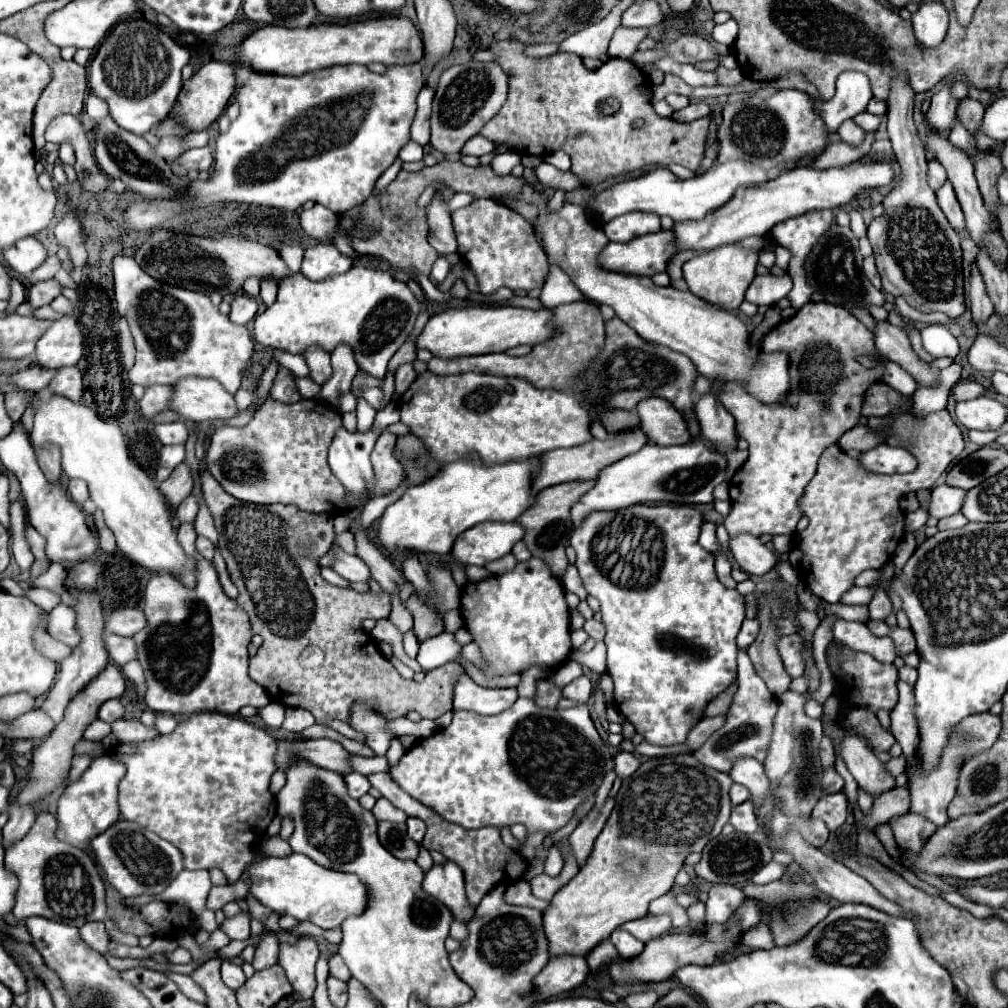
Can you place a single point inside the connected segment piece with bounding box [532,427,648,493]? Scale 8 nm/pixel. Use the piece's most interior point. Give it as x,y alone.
585,461

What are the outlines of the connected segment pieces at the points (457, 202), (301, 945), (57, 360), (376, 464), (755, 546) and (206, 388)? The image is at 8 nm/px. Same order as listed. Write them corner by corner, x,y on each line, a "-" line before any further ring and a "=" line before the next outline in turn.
454,193
454,197
450,197
448,201
442,199
440,195
434,195
432,201
426,207
426,217
428,217
428,241
430,245
440,253
456,253
456,237
452,231
452,223
450,223
450,215
454,209
466,207
474,201
474,195
470,193
=
300,937
296,945
280,945
280,965
290,979
294,999
312,999
316,989
314,967
318,955
320,951
312,937
=
74,315
60,317
36,343
36,361
46,369
76,365
84,351
84,337
=
384,431
376,445
374,445
374,455
372,455
372,467
376,473
376,489
374,495
386,495
392,489
398,487
400,479
404,477
404,469
400,467
400,463
392,457
392,449
394,449
396,437
388,431
=
750,533
730,537
728,547
740,569
750,575
764,575
776,565
776,555
772,549
=
182,377
174,385
174,393
170,399
170,411
178,413
184,421
190,423
202,423
202,421
226,421
234,415
238,415
238,407
234,403
234,395
226,393
226,389
216,379
206,377

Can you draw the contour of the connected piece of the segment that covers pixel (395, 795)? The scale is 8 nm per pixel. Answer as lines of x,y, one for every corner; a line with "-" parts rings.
374,773
368,775
368,781
372,787
376,787
382,797
386,797
394,807
402,809
408,817
418,817
426,823
427,830
422,845
430,851
440,851
442,855
446,855
450,861
454,861
466,875
466,893
468,899
472,899
474,905
480,903
480,899
488,893
488,889
492,889
492,885
498,885
500,881
516,881
524,875
526,871
526,863
524,859
518,855
518,851
506,847
500,839
500,831
496,827
482,827
482,829
464,829
460,825
454,825
446,819
440,819
440,815
436,815
432,809
426,809
426,805
422,805
420,801
412,799
404,789
400,789
400,785
396,781
392,781
392,777
388,773

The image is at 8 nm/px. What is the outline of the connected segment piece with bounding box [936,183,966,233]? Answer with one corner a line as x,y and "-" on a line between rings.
944,185
942,189
936,191
936,197
938,197
938,205
942,207
946,219
950,221
950,225
954,227
956,233
964,233
966,231
966,223
964,223
964,213
960,209
960,203
956,199
956,193
952,189
952,185

